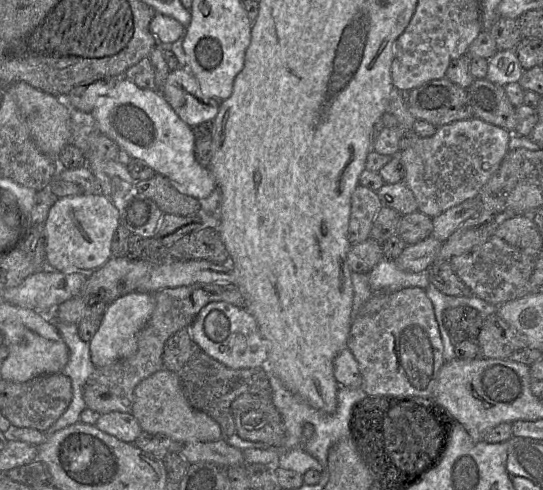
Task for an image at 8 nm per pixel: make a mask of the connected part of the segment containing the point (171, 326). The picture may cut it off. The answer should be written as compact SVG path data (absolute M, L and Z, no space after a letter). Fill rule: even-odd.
M211 283L165 288L153 293L155 309L138 335L137 351L107 366L96 368L83 388L88 408L102 414L116 411L132 413L134 390L145 378L163 368L163 352L168 339L184 328L190 328L203 307L211 302L227 302L244 307L244 297L235 284Z

